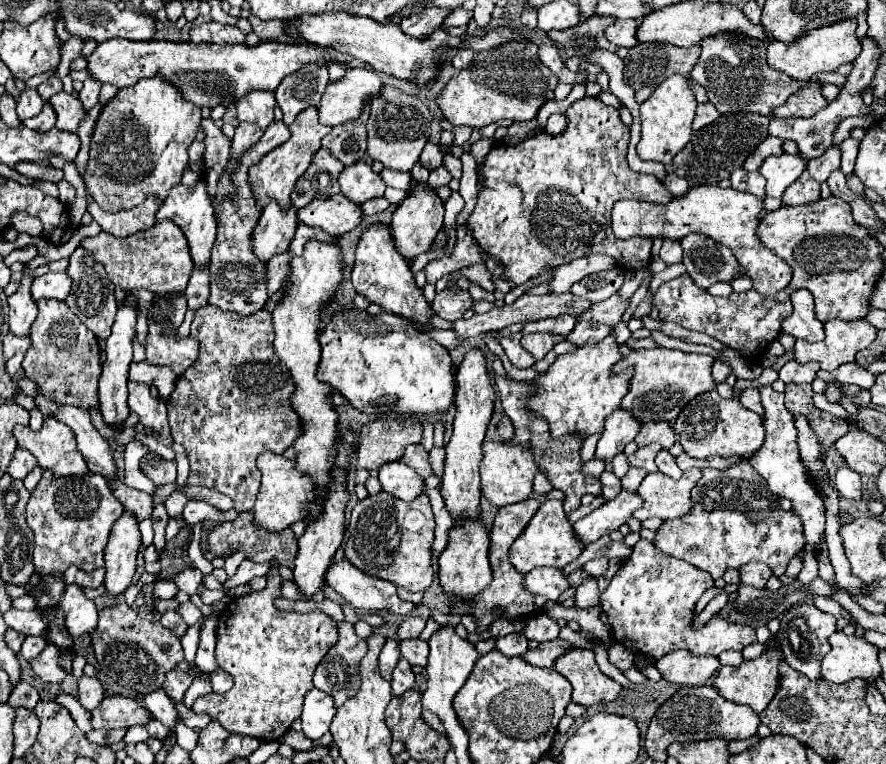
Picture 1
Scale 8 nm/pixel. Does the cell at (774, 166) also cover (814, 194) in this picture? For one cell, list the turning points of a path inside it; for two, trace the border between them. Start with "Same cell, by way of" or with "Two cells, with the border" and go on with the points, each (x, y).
Two cells, with the border (781, 198), (784, 191), (807, 170)

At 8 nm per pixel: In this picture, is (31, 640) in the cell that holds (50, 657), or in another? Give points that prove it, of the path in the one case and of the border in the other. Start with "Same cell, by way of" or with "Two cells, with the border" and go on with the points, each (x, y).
Two cells, with the border (30, 662), (31, 660), (34, 660), (36, 657), (38, 657), (40, 653), (42, 653), (42, 651), (46, 648), (47, 644)

